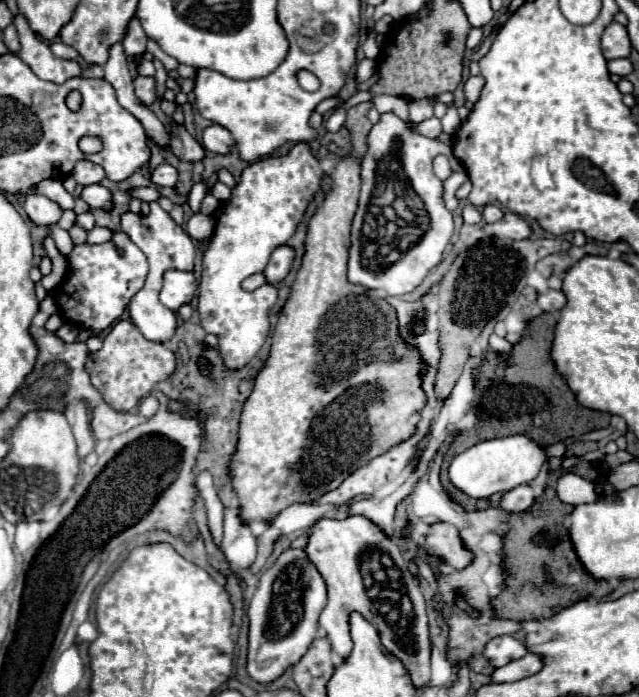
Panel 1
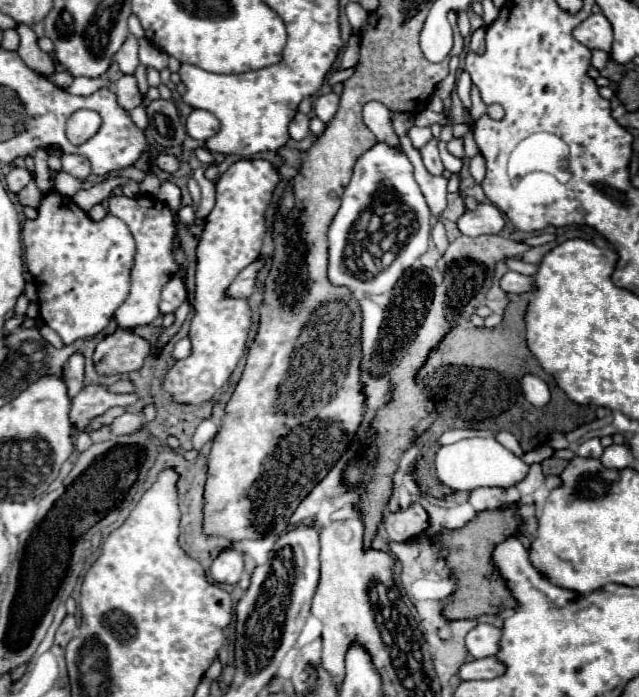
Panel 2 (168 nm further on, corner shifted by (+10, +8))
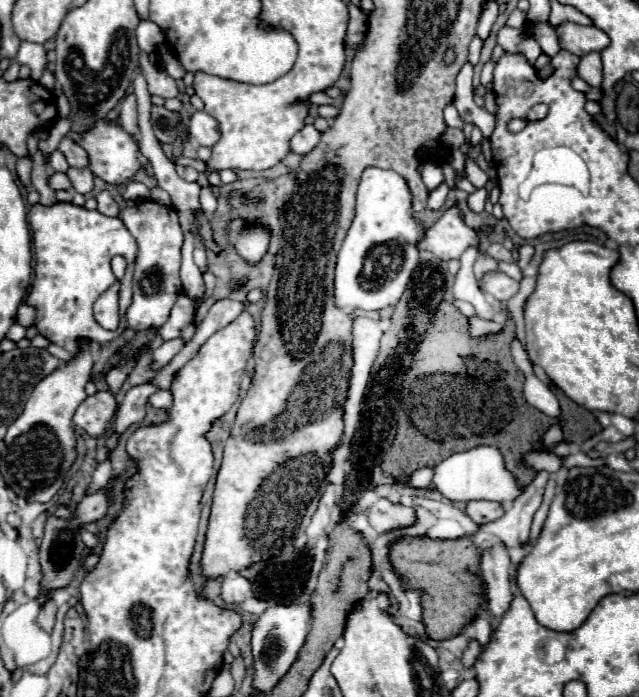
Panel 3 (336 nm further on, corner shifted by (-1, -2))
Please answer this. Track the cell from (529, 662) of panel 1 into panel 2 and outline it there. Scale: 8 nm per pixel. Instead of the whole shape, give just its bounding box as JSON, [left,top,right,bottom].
[459,658,505,680]

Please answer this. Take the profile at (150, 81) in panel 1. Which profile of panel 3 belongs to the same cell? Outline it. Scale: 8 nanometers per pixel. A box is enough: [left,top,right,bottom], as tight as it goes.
[120,94,138,136]

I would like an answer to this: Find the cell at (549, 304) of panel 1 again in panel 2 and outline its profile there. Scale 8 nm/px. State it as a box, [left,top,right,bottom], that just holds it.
[499,272,533,294]

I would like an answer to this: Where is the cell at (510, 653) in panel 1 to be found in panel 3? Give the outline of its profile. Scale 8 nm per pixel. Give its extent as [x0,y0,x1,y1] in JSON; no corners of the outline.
[470,616,492,648]

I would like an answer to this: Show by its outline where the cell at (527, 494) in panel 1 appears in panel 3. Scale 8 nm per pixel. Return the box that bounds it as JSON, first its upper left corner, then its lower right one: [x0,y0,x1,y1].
[466,500,504,524]

